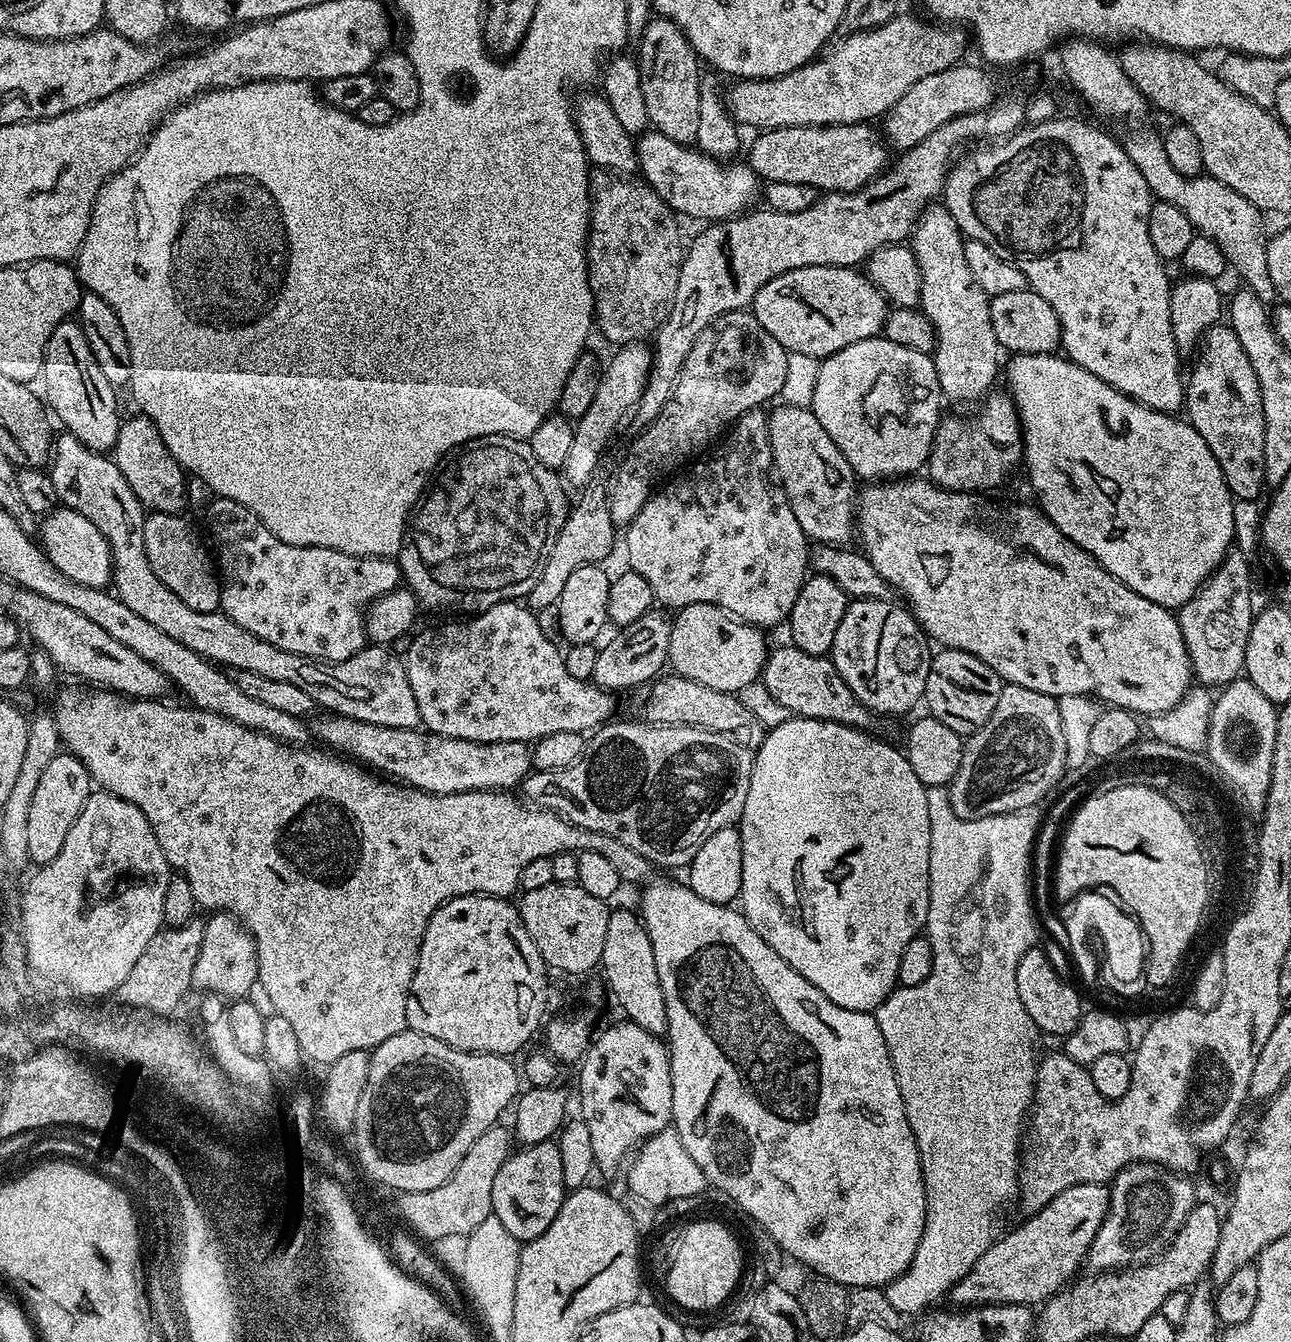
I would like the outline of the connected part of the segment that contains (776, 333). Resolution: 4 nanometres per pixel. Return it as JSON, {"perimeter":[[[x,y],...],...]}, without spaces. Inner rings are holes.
{"perimeter":[[[827,264],[790,270],[766,282],[766,286],[762,286],[752,299],[750,311],[758,318],[766,334],[770,334],[770,338],[777,340],[789,352],[823,358],[833,356],[838,350],[846,350],[846,346],[854,346],[854,342],[881,335],[890,311],[890,301],[863,271],[855,267],[835,268],[833,264]]]}

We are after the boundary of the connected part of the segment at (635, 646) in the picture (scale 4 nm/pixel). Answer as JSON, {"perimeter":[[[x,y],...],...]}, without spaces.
{"perimeter":[[[658,610],[648,611],[637,621],[621,627],[613,640],[603,641],[604,648],[602,644],[598,651],[598,663],[594,665],[591,683],[613,694],[620,694],[626,688],[636,688],[639,684],[651,685],[668,664],[671,629],[671,619]]]}

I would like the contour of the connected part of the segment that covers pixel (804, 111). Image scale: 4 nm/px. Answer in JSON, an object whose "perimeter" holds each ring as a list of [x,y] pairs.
{"perimeter":[[[898,14],[890,22],[865,32],[845,35],[845,40],[827,54],[821,55],[811,64],[803,64],[785,76],[769,76],[766,80],[740,78],[732,89],[727,89],[728,113],[737,125],[745,129],[767,130],[769,128],[793,128],[794,126],[830,126],[831,124],[863,124],[883,117],[890,111],[898,98],[926,74],[938,74],[947,68],[955,68],[961,63],[966,32],[960,26],[945,26],[931,19],[919,20],[916,16]]]}

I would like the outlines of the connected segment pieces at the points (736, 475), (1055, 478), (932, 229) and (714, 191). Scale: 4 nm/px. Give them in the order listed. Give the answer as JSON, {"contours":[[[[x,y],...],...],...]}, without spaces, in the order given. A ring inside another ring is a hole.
{"contours":[[[[751,408],[746,414],[742,414],[736,419],[736,423],[727,429],[726,435],[711,449],[711,452],[712,456],[705,455],[697,459],[687,471],[653,492],[651,498],[642,506],[642,510],[638,510],[634,522],[626,526],[625,532],[628,533],[625,536],[623,533],[622,548],[624,544],[625,550],[628,551],[627,567],[640,574],[650,584],[655,599],[660,604],[661,602],[669,604],[672,610],[679,610],[691,604],[717,604],[729,616],[735,616],[737,620],[742,620],[746,624],[754,624],[761,630],[769,630],[768,628],[774,627],[775,624],[783,625],[798,598],[798,590],[802,590],[810,572],[810,541],[804,535],[802,526],[798,526],[798,518],[794,518],[794,510],[790,510],[790,502],[786,498],[784,489],[777,486],[770,475],[773,466],[768,433],[768,412],[760,408]]],[[[1016,354],[1011,357],[1012,360],[1007,361],[1006,376],[1008,372],[1008,388],[1013,402],[1016,404],[1016,413],[1020,416],[1020,430],[1024,433],[1024,459],[1022,461],[1023,467],[1028,467],[1028,480],[1032,483],[1032,488],[1036,491],[1036,496],[1039,507],[1042,509],[1045,516],[1054,522],[1054,526],[1058,526],[1058,530],[1062,530],[1062,534],[1066,534],[1066,538],[1070,538],[1082,550],[1086,550],[1091,556],[1098,561],[1098,563],[1106,569],[1115,580],[1121,580],[1126,586],[1130,586],[1130,590],[1134,590],[1138,594],[1142,594],[1142,598],[1150,598],[1150,602],[1158,602],[1158,606],[1163,608],[1171,608],[1179,610],[1183,604],[1190,602],[1190,598],[1194,598],[1194,594],[1208,581],[1212,571],[1216,569],[1228,555],[1230,549],[1233,547],[1232,539],[1236,536],[1236,508],[1232,491],[1226,486],[1226,478],[1222,474],[1222,470],[1218,466],[1218,462],[1214,458],[1214,454],[1210,454],[1210,446],[1206,446],[1202,434],[1198,434],[1198,430],[1194,430],[1194,426],[1189,424],[1187,419],[1181,418],[1176,414],[1169,414],[1166,412],[1159,412],[1153,408],[1147,408],[1146,405],[1138,403],[1136,400],[1130,399],[1126,394],[1122,394],[1118,390],[1114,390],[1114,386],[1110,386],[1106,382],[1102,382],[1102,378],[1097,378],[1095,374],[1090,374],[1090,370],[1082,370],[1082,366],[1078,366],[1073,360],[1065,358],[1060,354],[1026,354],[1025,356]]],[[[933,202],[912,229],[910,247],[920,267],[919,307],[936,331],[934,359],[943,399],[975,405],[993,391],[992,383],[999,372],[1001,375],[1002,349],[990,322],[990,298],[970,274],[965,239],[948,207],[943,202]]],[[[655,130],[640,133],[636,140],[636,163],[644,183],[651,186],[673,212],[692,220],[723,222],[733,219],[758,196],[758,177],[747,162],[721,163],[697,147],[674,142]]]]}

